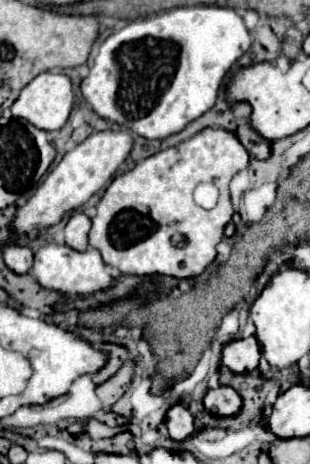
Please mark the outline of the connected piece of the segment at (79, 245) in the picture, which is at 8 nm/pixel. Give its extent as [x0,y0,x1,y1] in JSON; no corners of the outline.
[65,212,91,252]

